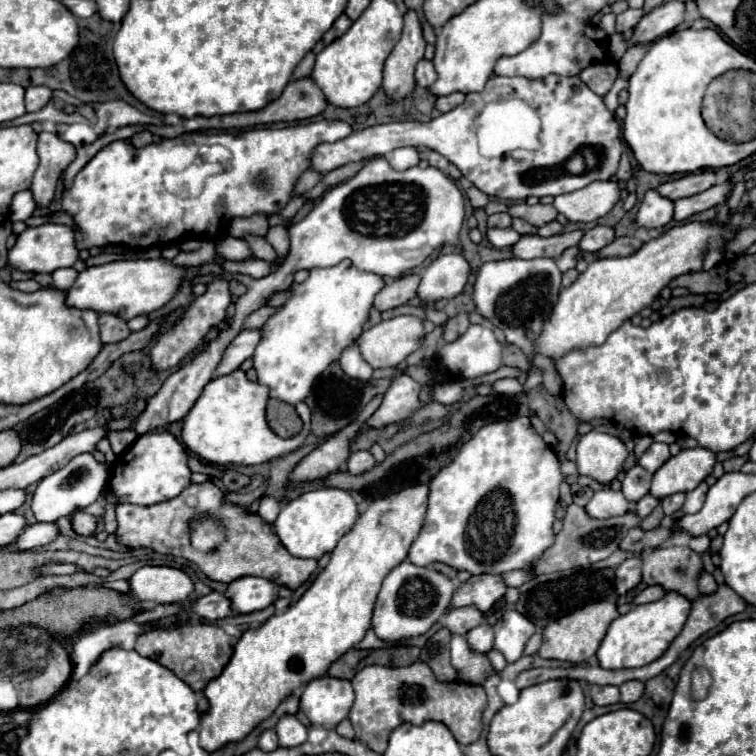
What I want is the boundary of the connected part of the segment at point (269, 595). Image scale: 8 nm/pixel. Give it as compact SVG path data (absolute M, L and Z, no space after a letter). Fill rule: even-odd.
M245 576L233 580L225 592L233 602L233 610L239 614L249 614L267 608L277 600L277 586L267 578Z

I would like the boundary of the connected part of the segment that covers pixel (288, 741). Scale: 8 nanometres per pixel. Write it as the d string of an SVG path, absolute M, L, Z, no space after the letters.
M293 714L281 716L279 722L275 724L275 732L279 736L279 746L285 746L285 748L299 746L307 740L307 726Z

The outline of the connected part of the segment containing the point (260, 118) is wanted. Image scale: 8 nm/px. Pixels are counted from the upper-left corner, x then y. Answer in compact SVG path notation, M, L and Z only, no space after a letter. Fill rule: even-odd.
M299 78L293 80L285 86L283 94L273 100L271 104L267 104L265 108L261 108L259 112L239 112L239 114L227 114L227 116L211 116L211 118L191 118L191 120L183 120L177 126L147 126L145 130L149 130L151 134L157 134L161 138L175 138L181 136L183 132L195 132L195 130L231 130L231 128L253 128L253 126L261 126L261 124L273 124L273 122L295 122L295 120L305 120L305 118L313 118L317 114L321 114L327 106L327 100L323 96L323 92L319 90L319 86L311 80L311 78Z

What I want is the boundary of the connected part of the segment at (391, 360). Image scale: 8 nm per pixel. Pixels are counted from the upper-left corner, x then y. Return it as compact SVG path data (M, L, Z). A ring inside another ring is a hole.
M397 316L375 324L359 338L359 350L373 368L389 368L415 352L425 338L423 320L417 316Z

